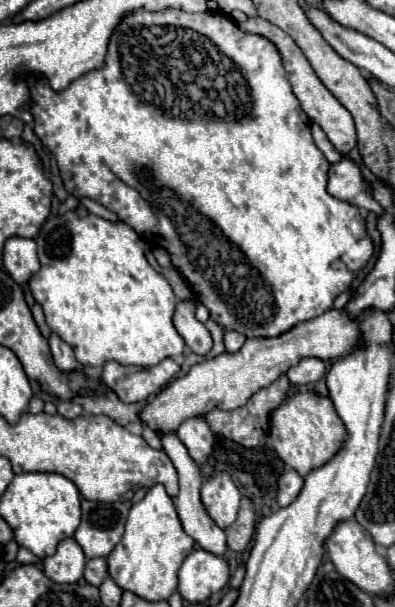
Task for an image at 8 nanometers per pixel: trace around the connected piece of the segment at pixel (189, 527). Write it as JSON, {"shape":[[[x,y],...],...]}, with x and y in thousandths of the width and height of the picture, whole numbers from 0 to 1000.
{"shape":[[[410,715],[410,735],[415,735],[415,745],[430,751],[430,758],[441,761],[446,774],[451,774],[451,787],[456,787],[456,814],[451,820],[441,824],[446,830],[446,843],[456,850],[456,860],[461,860],[461,870],[466,876],[506,900],[516,903],[522,909],[542,913],[542,916],[567,916],[572,909],[572,883],[567,883],[567,873],[557,873],[552,867],[542,867],[537,853],[522,847],[516,834],[511,834],[511,824],[506,824],[506,801],[516,794],[511,787],[511,774],[506,768],[471,748],[471,738],[461,735],[461,728],[451,728],[451,718],[446,715]]]}

